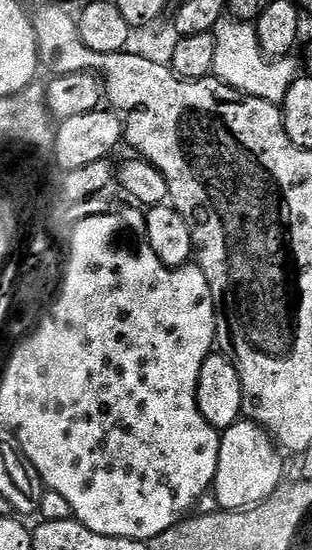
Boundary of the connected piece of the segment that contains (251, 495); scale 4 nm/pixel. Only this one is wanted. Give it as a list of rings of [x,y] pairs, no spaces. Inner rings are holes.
[[[240,419],[234,421],[228,429],[222,430],[219,438],[219,458],[217,475],[213,486],[213,497],[219,500],[218,508],[223,511],[253,509],[268,501],[284,484],[281,450],[263,428],[257,423]]]

